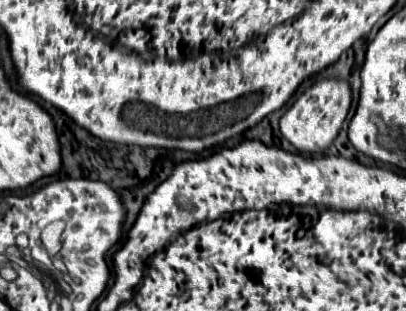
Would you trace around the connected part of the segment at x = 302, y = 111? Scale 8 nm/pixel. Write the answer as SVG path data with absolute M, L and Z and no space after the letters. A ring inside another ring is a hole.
M328 78L328 80L316 82L280 118L280 132L300 154L324 152L338 136L342 122L346 120L346 114L350 110L350 102L352 102L352 90L344 80Z

